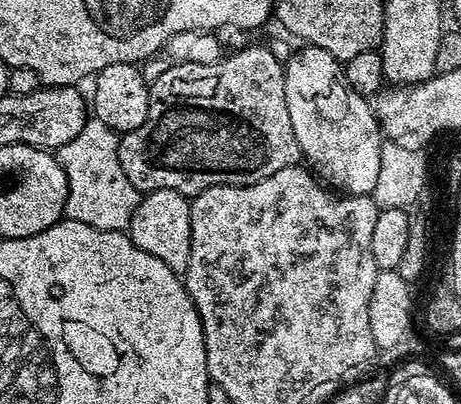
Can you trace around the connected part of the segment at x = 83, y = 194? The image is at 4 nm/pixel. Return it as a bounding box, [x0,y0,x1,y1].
[56,119,140,231]

